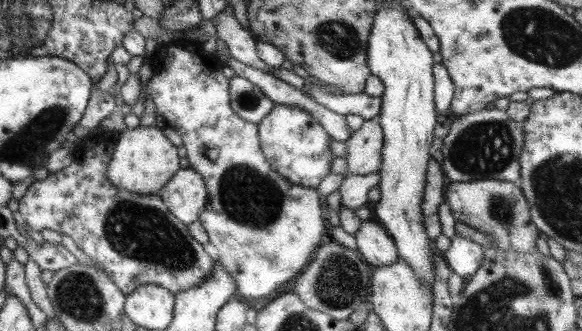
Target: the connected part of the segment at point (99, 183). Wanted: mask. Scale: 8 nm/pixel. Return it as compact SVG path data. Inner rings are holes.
M111 139L107 142L99 154L87 150L87 158L73 158L63 170L49 173L43 181L35 180L17 200L17 211L29 228L37 232L49 228L70 236L75 246L93 261L93 267L103 272L124 295L147 284L156 284L174 295L201 284L211 275L214 261L204 252L202 244L192 238L186 225L167 210L158 195L139 195L109 185L107 164L111 160L115 141Z

